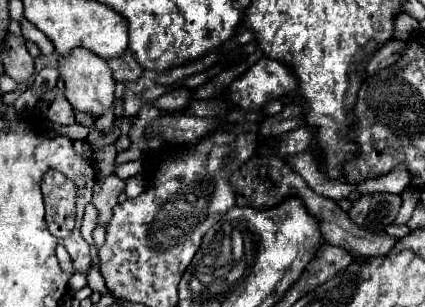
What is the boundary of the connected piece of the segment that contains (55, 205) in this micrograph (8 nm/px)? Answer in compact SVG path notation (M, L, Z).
M48 171L48 175L42 179L42 193L50 233L56 239L66 239L76 221L76 185L58 171Z

